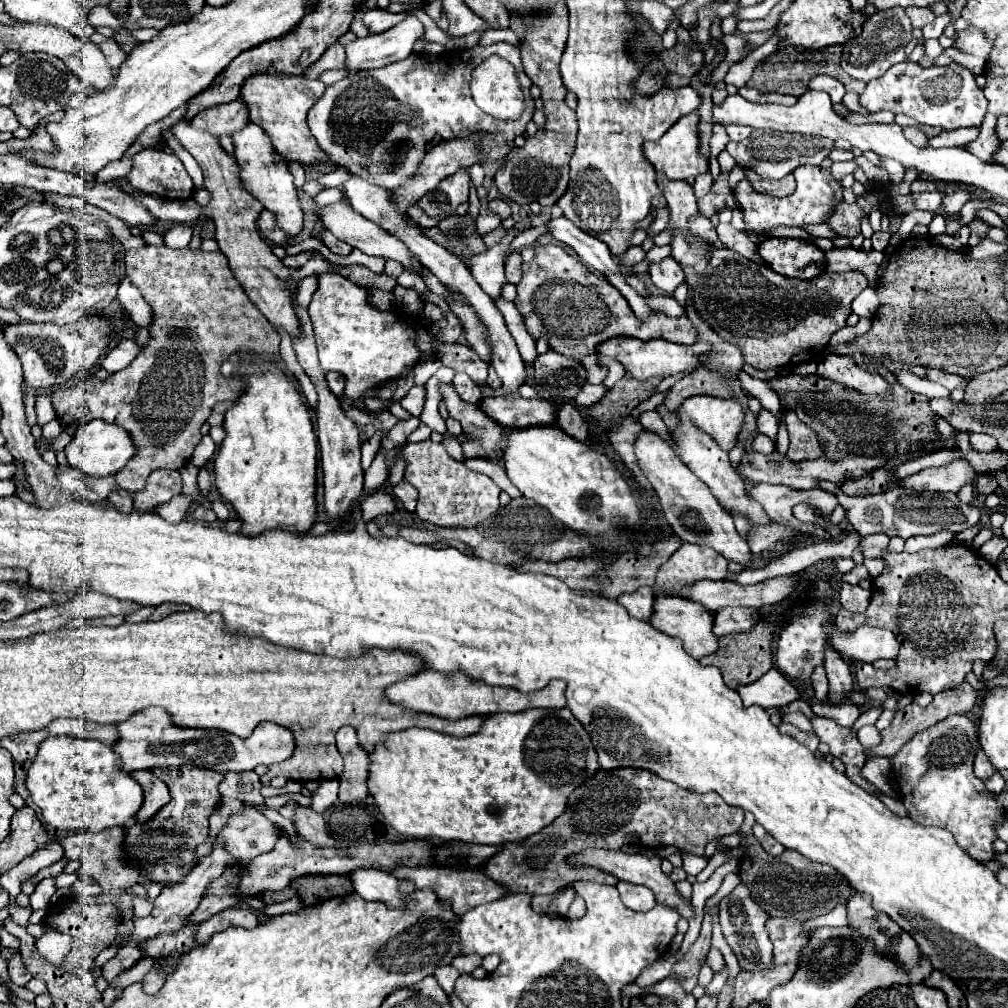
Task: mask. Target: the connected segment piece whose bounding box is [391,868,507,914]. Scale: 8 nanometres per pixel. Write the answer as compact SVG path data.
M397 868L391 872L401 880L413 880L417 888L431 888L441 900L451 900L455 914L465 914L469 908L503 898L507 892L495 880L489 880L481 870L451 870L451 868Z

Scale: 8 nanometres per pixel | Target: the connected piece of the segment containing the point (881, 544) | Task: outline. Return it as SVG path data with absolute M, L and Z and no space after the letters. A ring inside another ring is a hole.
M873 534L873 536L861 538L859 548L887 548L887 544L889 544L889 538L885 534Z

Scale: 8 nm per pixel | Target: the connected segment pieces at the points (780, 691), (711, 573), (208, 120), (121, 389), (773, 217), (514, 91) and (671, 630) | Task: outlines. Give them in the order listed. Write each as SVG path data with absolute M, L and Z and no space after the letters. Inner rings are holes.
M771 668L757 682L737 688L737 692L745 706L757 704L761 708L787 706L787 704L799 700L799 696L801 696L797 692L797 688L777 668Z
M685 542L671 560L659 568L655 582L661 584L661 588L681 588L681 584L695 584L697 580L725 580L727 564L713 548Z
M241 100L229 102L229 104L219 104L213 108L207 108L199 112L191 124L197 130L207 130L213 132L213 136L231 136L233 132L245 128L247 124L247 108Z
M145 244L141 248L129 250L125 254L125 264L127 276L141 290L143 298L151 304L155 312L153 324L149 328L149 344L127 368L111 374L105 380L93 376L73 388L55 390L51 394L51 400L59 422L63 424L79 428L99 418L125 428L133 436L139 452L115 474L115 478L123 490L139 492L145 488L145 480L153 470L181 470L191 460L191 454L201 440L201 426L211 416L213 406L223 400L237 400L241 392L241 380L221 376L219 370L225 360L229 360L229 356L239 350L249 350L261 356L261 360L269 360L275 364L279 360L279 334L257 310L257 306L251 304L251 300L245 296L245 290L241 288L241 284L237 284L229 262L221 252L193 252L189 246L183 250L173 250L167 246Z
M799 166L795 168L795 182L797 188L787 198L771 198L765 194L759 194L753 190L751 182L745 178L739 182L739 186L733 190L733 196L737 200L745 218L745 228L755 234L765 234L777 226L803 226L803 224L821 224L825 222L837 204L843 202L843 188L841 184L831 176L829 168L819 166ZM763 224L763 226L759 226Z
M489 56L473 70L471 94L475 104L497 120L519 120L525 108L515 68L499 56Z
M655 596L653 606L653 620L649 620L649 624L661 630L663 634L681 638L683 648L685 652L689 652L689 656L699 660L717 650L717 636L713 634L713 616L701 604L681 596Z

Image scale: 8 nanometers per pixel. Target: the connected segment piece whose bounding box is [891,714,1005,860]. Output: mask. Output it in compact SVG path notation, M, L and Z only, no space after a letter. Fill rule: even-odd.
M965 714L949 716L925 732L915 734L893 758L895 782L905 798L909 818L923 826L949 830L957 844L975 860L993 860L993 824L1005 818L1005 808L985 790L983 780L973 774L973 756L979 750L975 724Z

